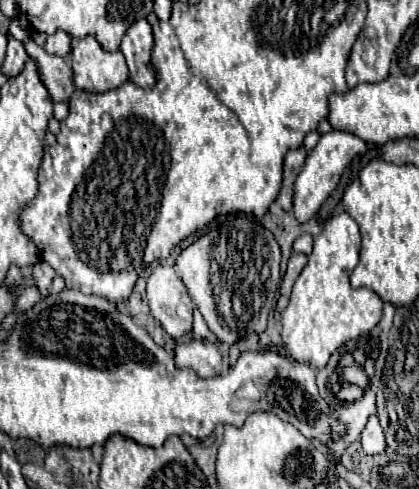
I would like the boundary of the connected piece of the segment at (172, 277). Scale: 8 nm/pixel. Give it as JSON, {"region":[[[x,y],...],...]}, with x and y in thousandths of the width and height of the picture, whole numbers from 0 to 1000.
{"region":[[[377,540],[353,569],[353,613],[363,646],[411,691],[430,691],[458,675],[463,618],[420,560],[415,544]]]}

